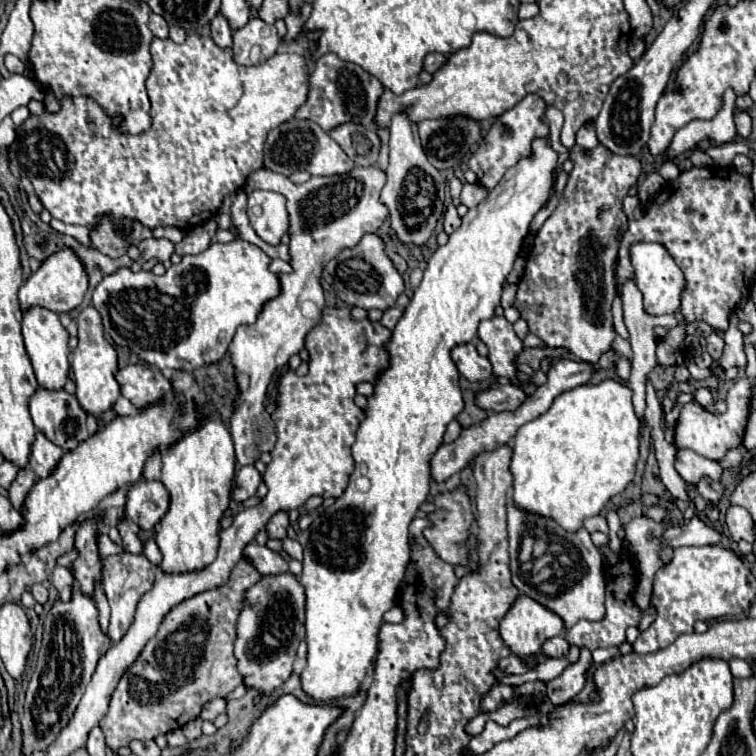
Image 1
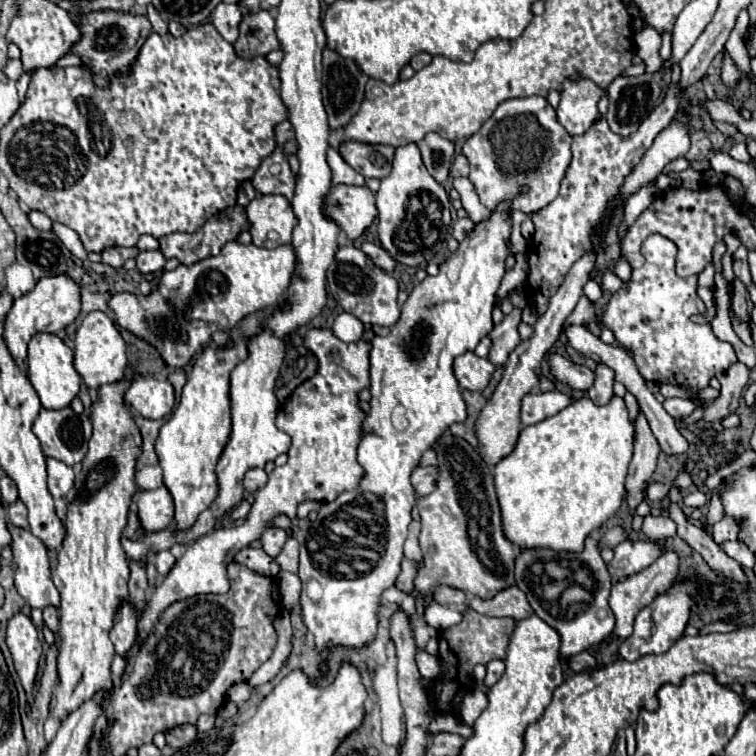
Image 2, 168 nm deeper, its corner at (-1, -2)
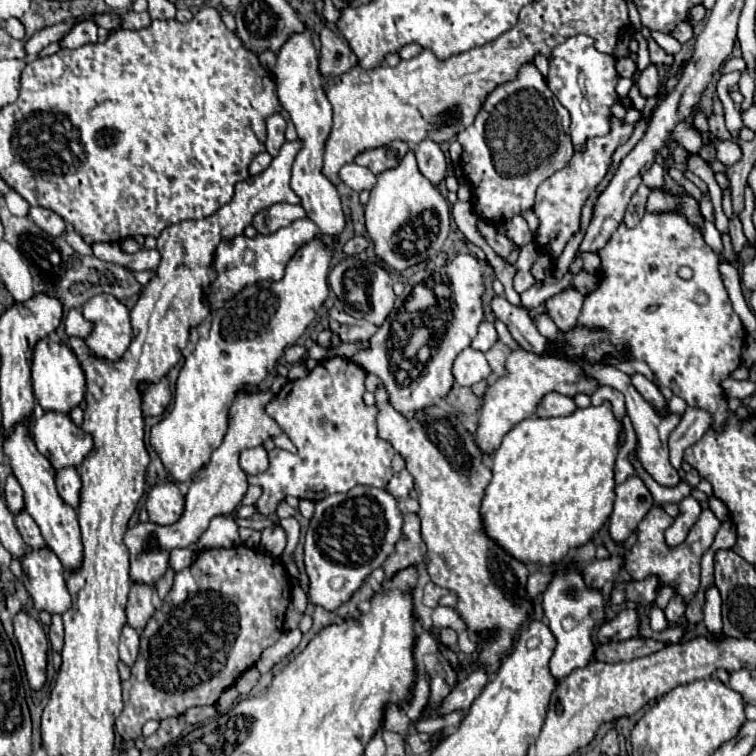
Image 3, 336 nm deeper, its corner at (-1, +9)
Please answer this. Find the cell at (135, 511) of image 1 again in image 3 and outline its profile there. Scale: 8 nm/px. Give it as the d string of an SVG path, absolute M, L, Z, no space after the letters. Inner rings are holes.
M175 482L155 484L147 494L149 520L155 524L173 524L183 512L183 494Z

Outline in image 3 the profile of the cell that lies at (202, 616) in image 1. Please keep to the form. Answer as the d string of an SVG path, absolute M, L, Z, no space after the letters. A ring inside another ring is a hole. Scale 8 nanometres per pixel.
M237 546L237 550L235 548L229 548L229 550L223 548L223 550L205 550L205 552L201 552L201 556L195 560L195 564L177 572L173 588L165 596L163 606L155 610L155 614L149 618L149 624L141 632L141 646L139 646L137 662L131 668L131 678L127 682L123 682L125 708L123 708L121 716L115 720L115 732L123 740L135 740L135 738L141 738L141 728L151 718L153 720L165 720L169 716L181 716L191 706L213 706L213 704L217 704L221 692L225 688L229 688L245 670L249 670L259 660L261 650L265 650L267 646L277 642L277 638L281 636L281 630L283 630L283 616L285 616L287 604L289 604L289 596L291 596L291 582L289 582L289 576L285 572L285 566L279 562L279 558L269 556L269 564L267 564L267 556L261 550L251 550L247 546Z

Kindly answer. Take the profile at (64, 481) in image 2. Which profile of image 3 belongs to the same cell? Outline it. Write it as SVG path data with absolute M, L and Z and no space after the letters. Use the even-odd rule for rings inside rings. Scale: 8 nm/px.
M59 468L57 476L55 476L55 482L57 482L59 496L69 506L77 508L77 504L79 504L79 488L81 488L81 480L79 480L77 470L75 468Z

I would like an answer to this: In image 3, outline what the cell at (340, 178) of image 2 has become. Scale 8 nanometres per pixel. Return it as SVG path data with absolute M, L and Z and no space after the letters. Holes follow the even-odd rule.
M345 164L341 170L339 170L339 178L355 192L361 192L361 190L371 190L373 184L377 182L375 174L369 172L369 168L363 168L363 166L357 166L357 164Z

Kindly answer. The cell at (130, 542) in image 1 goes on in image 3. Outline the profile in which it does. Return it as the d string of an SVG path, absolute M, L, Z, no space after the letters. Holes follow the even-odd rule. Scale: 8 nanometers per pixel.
M131 584L129 600L127 600L127 620L129 620L129 624L137 632L141 632L153 612L155 612L153 588L149 588L149 584Z

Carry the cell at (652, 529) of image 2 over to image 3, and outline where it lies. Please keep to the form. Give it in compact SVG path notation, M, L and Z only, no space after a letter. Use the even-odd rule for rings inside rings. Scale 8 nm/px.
M653 506L645 518L641 520L641 524L637 526L639 530L639 538L637 542L631 546L627 558L625 558L625 570L629 572L629 576L633 580L641 580L645 576L651 576L651 574L657 574L661 578L663 584L671 584L677 588L677 592L689 602L693 598L693 594L697 592L699 588L699 562L701 562L701 556L711 548L713 540L715 540L715 534L721 526L721 522L717 520L717 516L705 508L701 512L701 516L697 518L697 524L691 528L689 536L685 538L683 544L679 544L677 548L667 548L665 540L663 540L663 532L669 528L674 522L674 519L659 506Z

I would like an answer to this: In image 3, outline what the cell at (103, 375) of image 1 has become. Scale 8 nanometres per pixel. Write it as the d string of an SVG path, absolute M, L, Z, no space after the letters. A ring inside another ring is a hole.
M99 294L93 296L85 306L83 306L83 316L93 324L93 332L85 338L85 344L89 346L89 354L97 358L105 358L111 362L117 362L123 352L127 350L131 342L131 324L129 324L129 310L113 296L109 294Z

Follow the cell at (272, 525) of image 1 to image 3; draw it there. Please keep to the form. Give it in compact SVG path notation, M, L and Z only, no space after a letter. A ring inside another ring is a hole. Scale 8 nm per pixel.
M275 524L271 528L265 528L261 534L263 534L261 552L265 552L267 556L275 556L275 558L281 556L283 548L285 548L285 542L287 542L285 530L279 524Z

